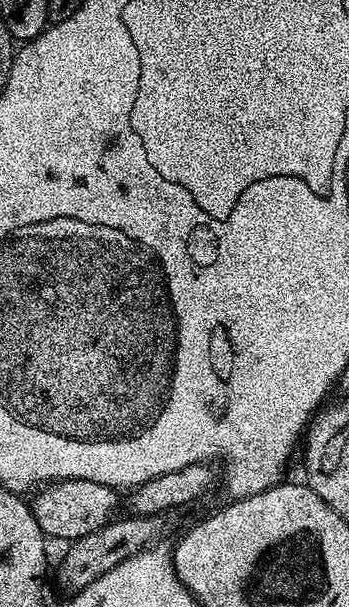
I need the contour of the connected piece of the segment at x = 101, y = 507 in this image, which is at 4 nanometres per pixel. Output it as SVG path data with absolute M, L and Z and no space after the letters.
M58 479L46 482L32 496L34 499L31 499L31 510L35 521L39 521L39 529L46 537L50 540L72 541L79 537L87 537L87 533L95 533L95 529L103 529L113 522L118 514L117 495L118 492L114 488L99 481Z

